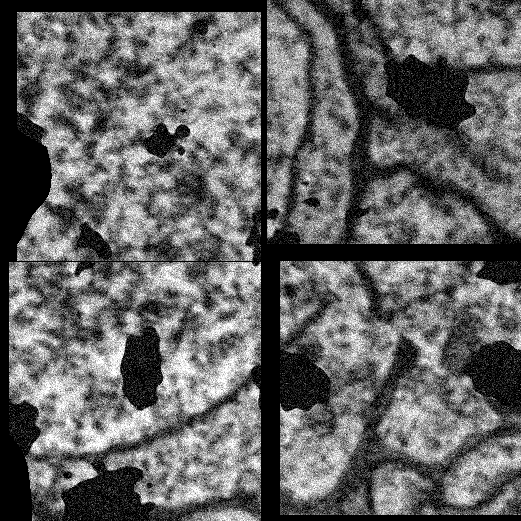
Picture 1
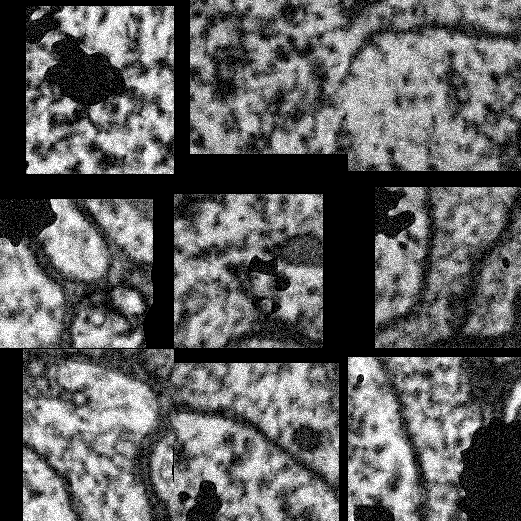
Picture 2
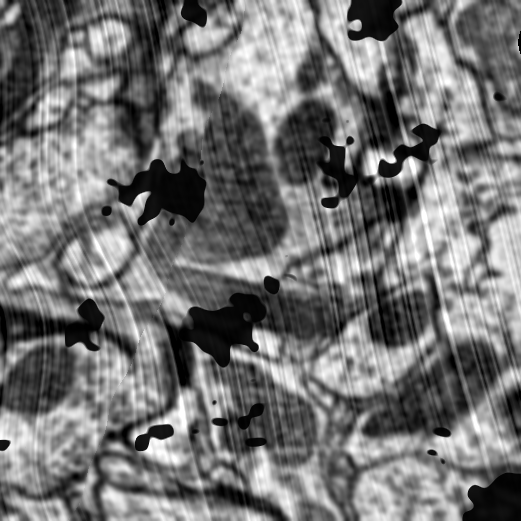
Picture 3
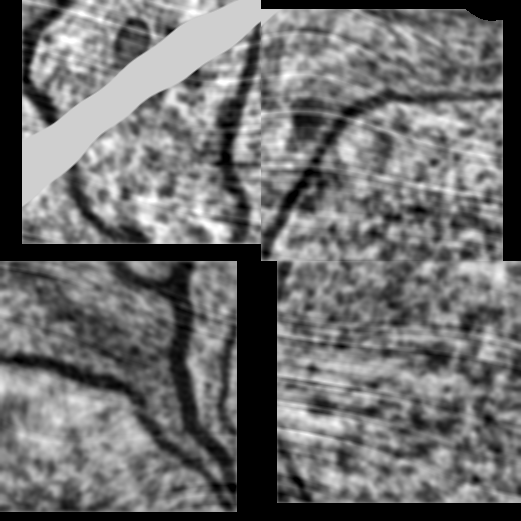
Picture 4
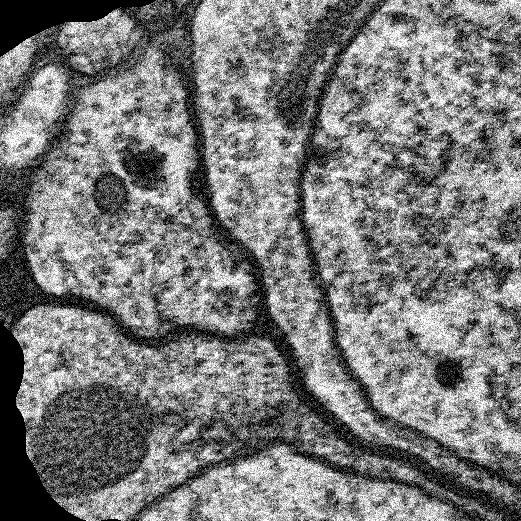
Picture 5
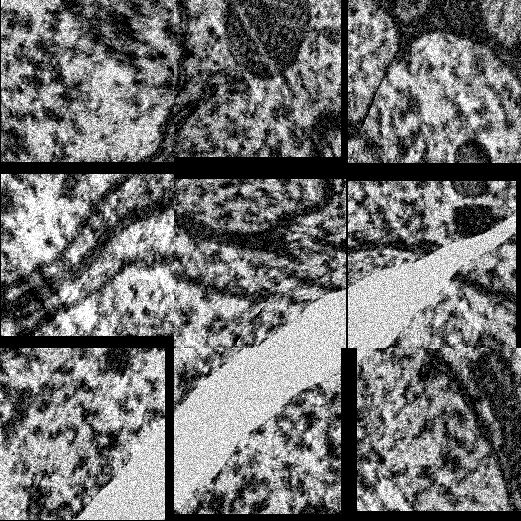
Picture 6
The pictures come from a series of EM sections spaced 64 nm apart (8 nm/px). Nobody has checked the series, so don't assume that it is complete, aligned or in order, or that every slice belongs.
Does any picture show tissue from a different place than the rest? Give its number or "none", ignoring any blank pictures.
3

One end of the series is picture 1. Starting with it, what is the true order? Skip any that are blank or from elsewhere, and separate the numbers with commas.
1, 2, 4, 5, 6

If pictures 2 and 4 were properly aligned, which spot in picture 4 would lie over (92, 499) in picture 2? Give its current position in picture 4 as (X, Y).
(408, 77)

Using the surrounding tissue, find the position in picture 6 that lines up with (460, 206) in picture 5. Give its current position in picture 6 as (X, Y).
(293, 464)

